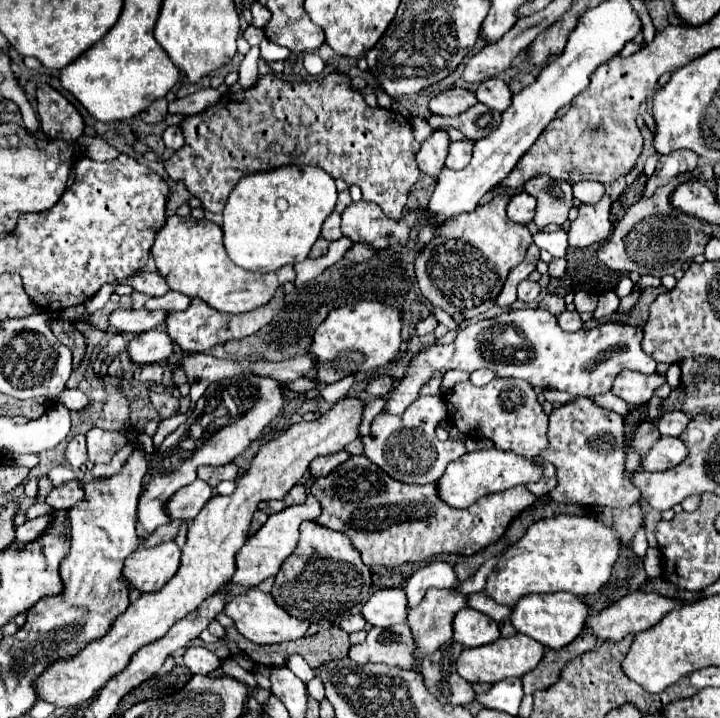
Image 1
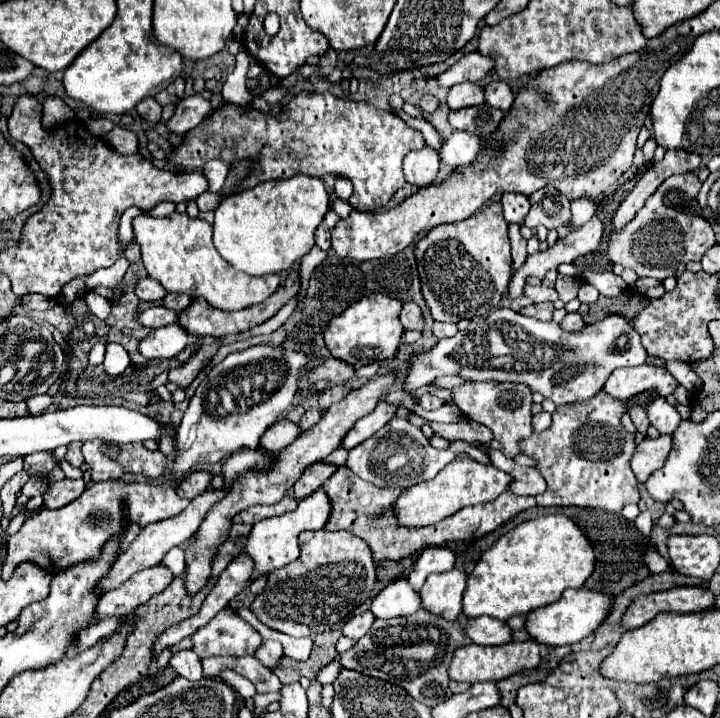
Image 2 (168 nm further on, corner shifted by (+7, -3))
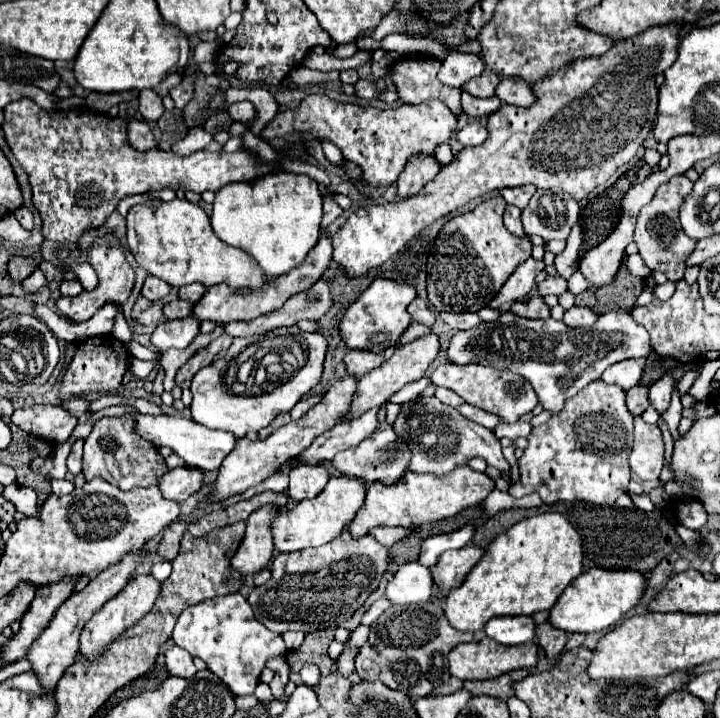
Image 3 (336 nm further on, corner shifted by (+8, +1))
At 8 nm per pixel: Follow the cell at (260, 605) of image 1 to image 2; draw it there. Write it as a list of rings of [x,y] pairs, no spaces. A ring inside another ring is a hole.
[[[265,641],[259,649],[257,649],[257,659],[267,667],[267,669],[275,669],[283,657],[283,647],[281,643],[275,641]]]

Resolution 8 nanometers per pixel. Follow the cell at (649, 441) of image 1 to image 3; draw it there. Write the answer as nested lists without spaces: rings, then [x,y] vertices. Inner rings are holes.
[[[632,387],[628,393],[626,393],[626,403],[628,403],[628,411],[634,415],[634,417],[640,417],[646,409],[648,409],[648,389],[646,387]]]

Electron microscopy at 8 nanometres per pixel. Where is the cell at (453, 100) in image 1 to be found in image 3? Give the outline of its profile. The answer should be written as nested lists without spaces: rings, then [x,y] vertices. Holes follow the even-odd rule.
[[[486,69],[486,71],[484,71],[482,75],[478,75],[476,79],[470,79],[468,83],[464,83],[464,85],[462,85],[462,91],[468,91],[468,93],[474,95],[474,97],[492,97],[492,95],[494,95],[494,89],[496,89],[494,81],[496,81],[496,85],[498,85],[498,83],[500,83],[500,77],[496,75],[496,79],[494,79],[494,73]]]

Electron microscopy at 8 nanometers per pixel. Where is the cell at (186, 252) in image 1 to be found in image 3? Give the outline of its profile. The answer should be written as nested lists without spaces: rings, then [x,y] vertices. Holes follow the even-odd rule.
[[[186,199],[134,205],[128,211],[126,227],[128,245],[138,265],[150,275],[164,279],[172,287],[190,283],[212,287],[226,283],[232,289],[260,289],[268,281],[264,271],[256,267],[256,261],[248,253],[218,239],[210,227],[210,217],[200,205],[194,205]]]

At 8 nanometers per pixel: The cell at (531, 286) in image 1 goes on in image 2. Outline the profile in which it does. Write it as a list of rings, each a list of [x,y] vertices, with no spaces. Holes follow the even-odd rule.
[[[537,285],[525,287],[525,297],[529,297],[533,303],[541,303],[541,301],[557,301],[557,291],[553,287],[545,287],[545,285]]]

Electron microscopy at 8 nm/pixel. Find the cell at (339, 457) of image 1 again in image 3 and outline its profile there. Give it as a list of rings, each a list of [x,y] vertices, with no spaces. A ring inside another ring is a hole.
[[[300,465],[290,471],[290,487],[288,495],[296,501],[310,499],[318,495],[328,483],[330,475],[324,465]]]

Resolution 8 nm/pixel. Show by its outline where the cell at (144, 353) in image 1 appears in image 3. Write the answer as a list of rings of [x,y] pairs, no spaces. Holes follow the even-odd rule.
[[[192,317],[188,319],[174,319],[174,321],[162,321],[152,337],[150,343],[158,349],[158,351],[168,351],[168,349],[186,349],[192,339],[198,335],[198,327],[200,323]]]

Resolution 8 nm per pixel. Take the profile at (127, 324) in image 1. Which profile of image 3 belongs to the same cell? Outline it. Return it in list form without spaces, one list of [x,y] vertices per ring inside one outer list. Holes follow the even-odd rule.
[[[182,299],[166,303],[164,309],[162,309],[166,319],[182,319],[182,317],[188,317],[190,311],[192,311],[192,303],[190,301],[182,301]]]

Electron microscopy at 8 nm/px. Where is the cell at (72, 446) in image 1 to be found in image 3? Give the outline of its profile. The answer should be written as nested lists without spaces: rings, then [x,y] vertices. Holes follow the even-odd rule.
[[[76,439],[72,443],[72,451],[68,455],[68,471],[70,473],[82,471],[82,445],[84,445],[84,439]]]

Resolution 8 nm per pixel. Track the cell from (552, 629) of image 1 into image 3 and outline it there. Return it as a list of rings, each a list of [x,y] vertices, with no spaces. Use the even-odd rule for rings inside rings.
[[[590,569],[570,583],[560,595],[558,603],[550,609],[548,623],[566,633],[596,633],[614,625],[626,611],[630,611],[646,589],[646,577],[638,571],[606,571]]]

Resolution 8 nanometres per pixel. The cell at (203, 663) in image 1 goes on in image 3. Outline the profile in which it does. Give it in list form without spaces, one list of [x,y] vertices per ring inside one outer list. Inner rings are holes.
[[[172,647],[166,651],[166,667],[170,671],[170,675],[176,675],[176,677],[184,677],[184,679],[190,679],[192,675],[196,675],[196,665],[194,665],[194,659],[188,651],[180,649],[180,647]]]

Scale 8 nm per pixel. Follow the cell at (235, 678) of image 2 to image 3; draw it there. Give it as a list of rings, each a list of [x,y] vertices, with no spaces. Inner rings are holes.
[[[240,593],[206,599],[196,607],[188,607],[172,633],[178,647],[186,649],[192,657],[200,657],[208,669],[218,675],[236,695],[252,695],[266,659],[278,653],[286,653],[286,645],[280,635],[268,631],[252,613],[252,607]]]

